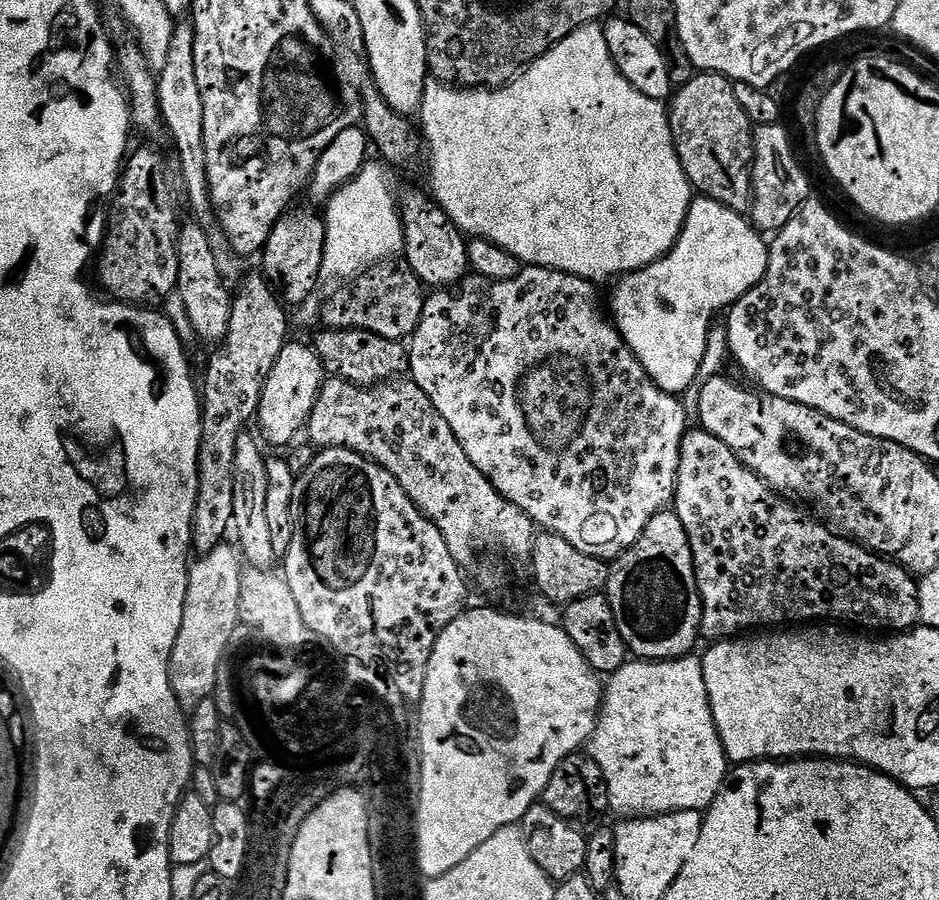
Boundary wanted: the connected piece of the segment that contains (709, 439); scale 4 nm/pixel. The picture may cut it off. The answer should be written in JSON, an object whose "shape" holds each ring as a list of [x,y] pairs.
{"shape":[[[703,430],[689,431],[682,442],[680,451],[680,465],[678,466],[678,482],[676,483],[676,499],[674,511],[676,517],[682,522],[686,534],[690,538],[692,557],[696,567],[696,585],[700,588],[700,597],[704,607],[704,617],[700,623],[700,631],[703,639],[708,642],[719,642],[735,637],[743,628],[748,630],[760,630],[763,624],[768,626],[804,626],[809,622],[835,622],[840,626],[852,626],[848,624],[861,624],[864,628],[889,628],[892,634],[903,634],[917,627],[920,619],[920,597],[918,584],[908,577],[909,569],[885,558],[863,546],[845,538],[843,535],[835,536],[833,529],[827,523],[815,524],[807,520],[792,504],[783,504],[781,497],[773,492],[759,476],[755,476],[733,452],[726,442],[714,438],[714,434]]]}

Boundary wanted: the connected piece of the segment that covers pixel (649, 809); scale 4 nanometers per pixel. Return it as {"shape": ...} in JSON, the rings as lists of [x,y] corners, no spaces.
{"shape":[[[695,655],[685,656],[678,660],[659,660],[657,662],[632,658],[624,663],[617,672],[611,673],[606,680],[604,703],[600,709],[600,718],[596,722],[596,732],[590,741],[591,748],[590,758],[600,767],[604,775],[604,781],[608,783],[608,802],[611,811],[613,813],[621,812],[621,817],[624,818],[664,816],[668,812],[700,812],[701,809],[707,810],[712,807],[730,772],[730,761],[727,754],[724,753],[724,747],[714,722],[714,714],[710,710],[710,702],[706,694],[706,678],[702,674],[700,660]]]}

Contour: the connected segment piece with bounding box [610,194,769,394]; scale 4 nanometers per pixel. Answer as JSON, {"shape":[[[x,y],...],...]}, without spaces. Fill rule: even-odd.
{"shape":[[[703,194],[697,195],[693,199],[688,217],[684,223],[684,229],[680,231],[680,237],[676,240],[676,244],[672,247],[672,251],[668,253],[664,259],[656,264],[652,264],[648,268],[643,268],[641,272],[633,272],[621,279],[620,284],[616,288],[616,293],[612,296],[612,312],[610,311],[611,319],[614,321],[616,328],[620,331],[620,336],[624,340],[624,345],[631,350],[638,358],[638,362],[642,362],[642,366],[646,370],[646,374],[650,374],[650,378],[664,392],[673,394],[684,394],[692,383],[697,383],[696,375],[700,372],[700,367],[704,364],[704,355],[708,352],[708,335],[712,332],[712,319],[721,312],[727,313],[732,305],[739,301],[752,288],[758,286],[758,282],[762,282],[762,278],[768,269],[768,249],[769,245],[764,244],[765,237],[741,213],[730,210],[722,202],[712,200],[710,197]]]}

